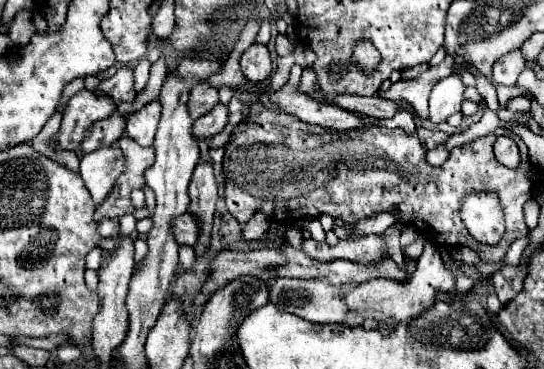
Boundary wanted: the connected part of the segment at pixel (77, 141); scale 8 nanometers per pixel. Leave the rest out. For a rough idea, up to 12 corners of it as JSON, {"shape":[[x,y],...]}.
{"shape":[[82,89],[62,115],[56,143],[82,155],[94,121],[114,111],[110,97]]}

